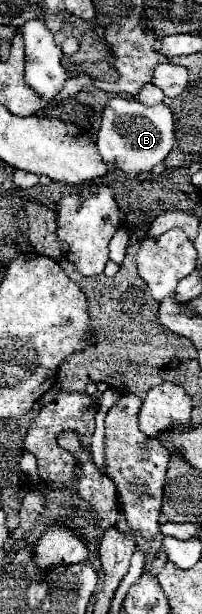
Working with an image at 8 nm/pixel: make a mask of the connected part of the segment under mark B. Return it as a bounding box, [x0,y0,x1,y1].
[98,97,174,173]

